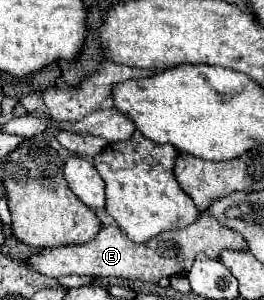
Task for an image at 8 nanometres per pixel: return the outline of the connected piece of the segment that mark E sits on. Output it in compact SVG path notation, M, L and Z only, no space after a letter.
M205 211L199 217L181 229L163 231L153 237L149 243L133 243L121 233L115 225L101 225L99 233L87 243L73 243L63 247L45 247L39 253L33 253L27 259L27 267L35 273L47 277L63 275L99 275L99 277L123 277L123 279L141 279L157 283L161 277L187 275L197 253L205 253L209 259L219 259L223 249L247 249L247 243L241 235L219 225Z

